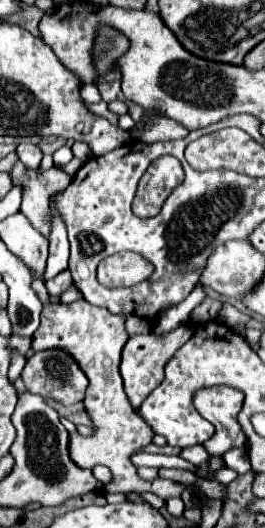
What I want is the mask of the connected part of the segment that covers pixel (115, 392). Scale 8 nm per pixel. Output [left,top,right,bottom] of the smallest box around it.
[32,279,186,501]

